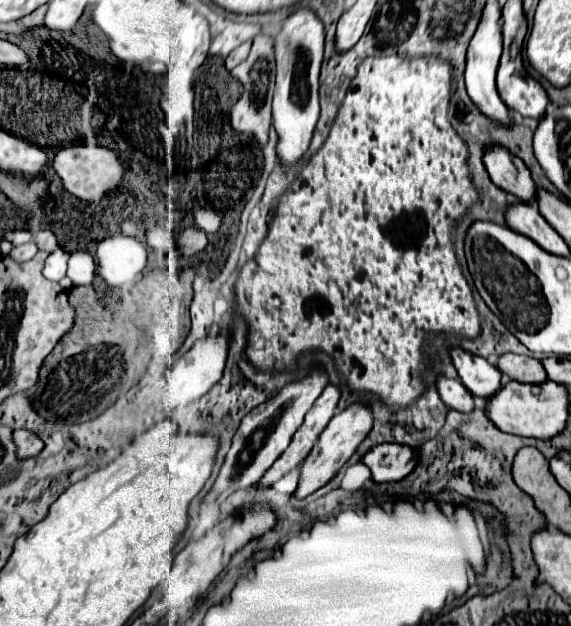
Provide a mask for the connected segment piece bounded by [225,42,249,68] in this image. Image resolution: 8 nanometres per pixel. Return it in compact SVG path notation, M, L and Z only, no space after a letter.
M249 42L247 44L243 44L243 46L239 46L237 50L233 50L229 56L227 56L227 60L225 60L225 66L227 68L233 68L233 66L237 66L245 56L249 54Z

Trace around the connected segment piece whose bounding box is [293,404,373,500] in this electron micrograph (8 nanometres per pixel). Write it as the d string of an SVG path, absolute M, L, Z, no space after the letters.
M353 404L353 406L345 408L343 412L335 414L331 418L331 422L327 424L327 428L321 432L317 446L313 446L311 452L299 464L299 482L297 482L297 490L293 496L301 500L301 498L307 498L309 494L313 494L315 490L323 488L339 472L339 468L351 458L351 454L357 450L357 446L369 434L371 426L373 426L373 414L371 414L371 408L367 408L367 406Z

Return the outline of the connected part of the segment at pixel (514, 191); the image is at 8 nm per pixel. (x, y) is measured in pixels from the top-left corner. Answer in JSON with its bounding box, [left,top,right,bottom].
[485,150,537,202]

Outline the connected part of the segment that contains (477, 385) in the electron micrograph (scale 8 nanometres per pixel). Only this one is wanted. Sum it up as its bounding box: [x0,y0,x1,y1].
[451,348,503,400]

